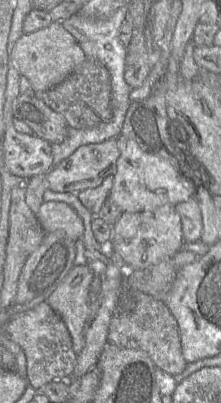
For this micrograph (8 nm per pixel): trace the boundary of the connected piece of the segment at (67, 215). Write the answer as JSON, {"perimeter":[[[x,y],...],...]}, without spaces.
{"perimeter":[[[43,202],[36,217],[46,233],[62,230],[75,243],[82,238],[83,221],[77,212],[66,203]]]}

